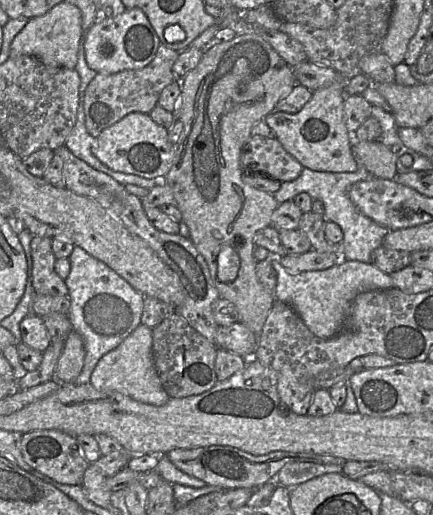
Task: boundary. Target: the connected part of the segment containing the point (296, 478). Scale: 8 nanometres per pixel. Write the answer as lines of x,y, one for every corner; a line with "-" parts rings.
290,462
280,469
275,476
275,481
279,486
294,488
321,475
342,472
343,464
320,465
309,462

